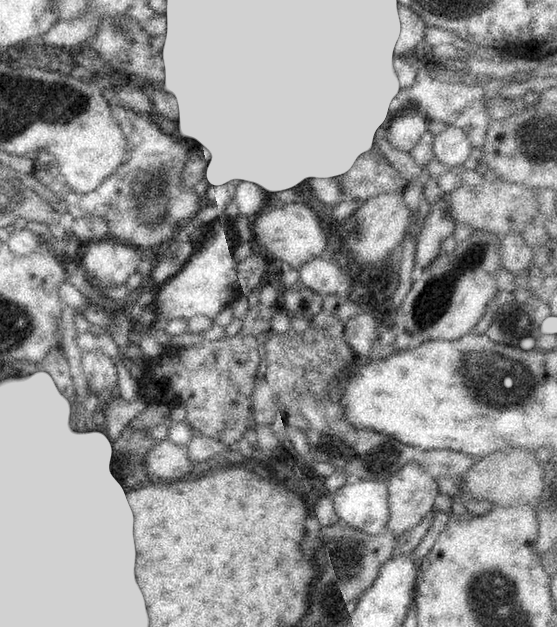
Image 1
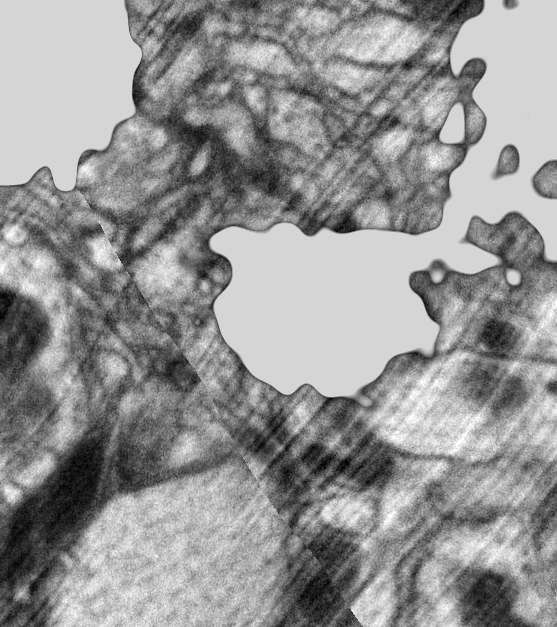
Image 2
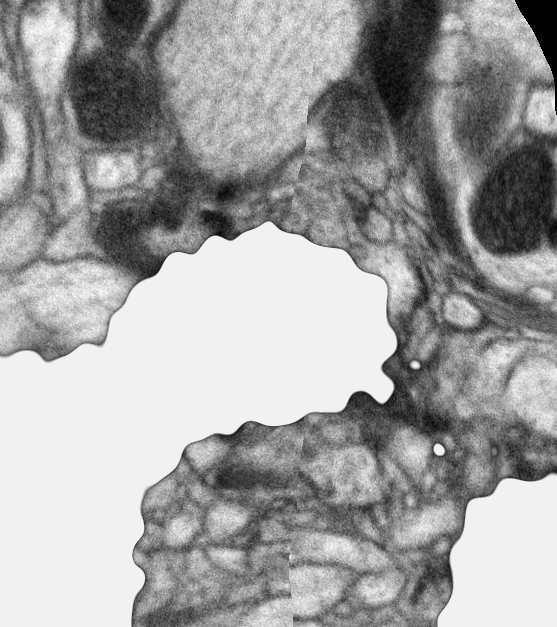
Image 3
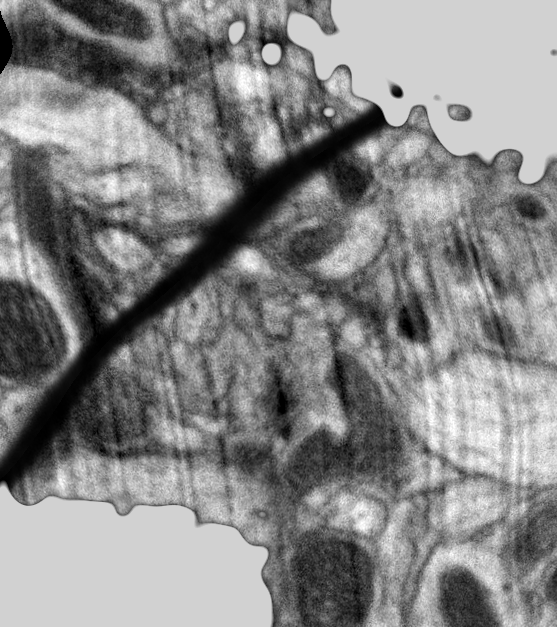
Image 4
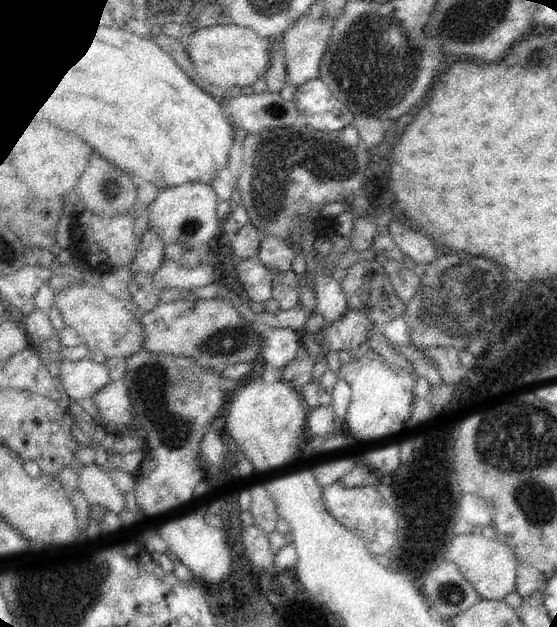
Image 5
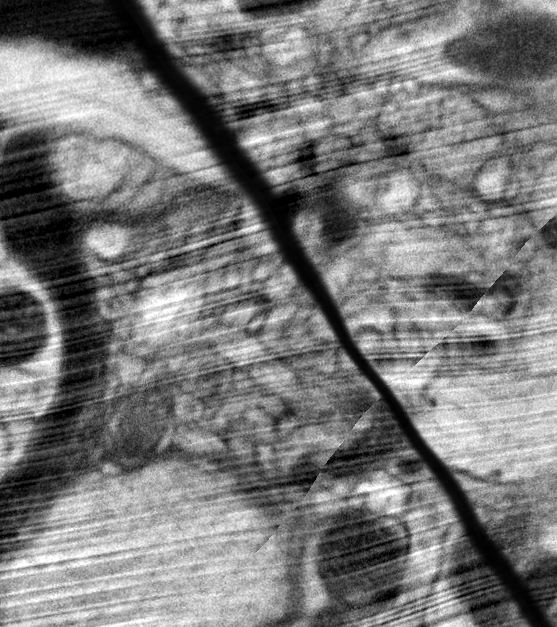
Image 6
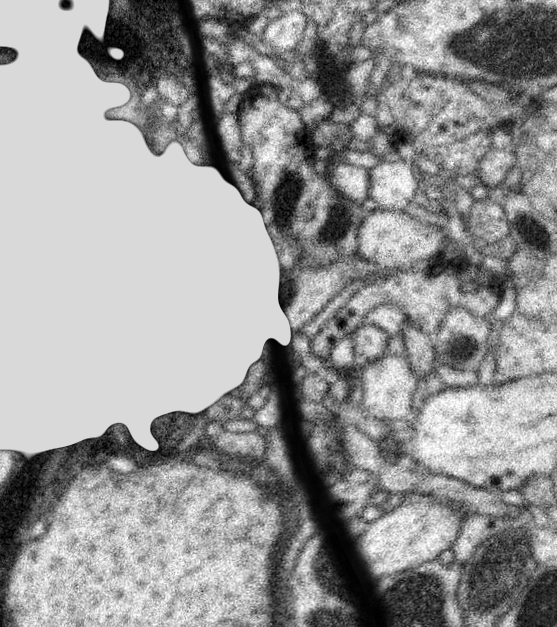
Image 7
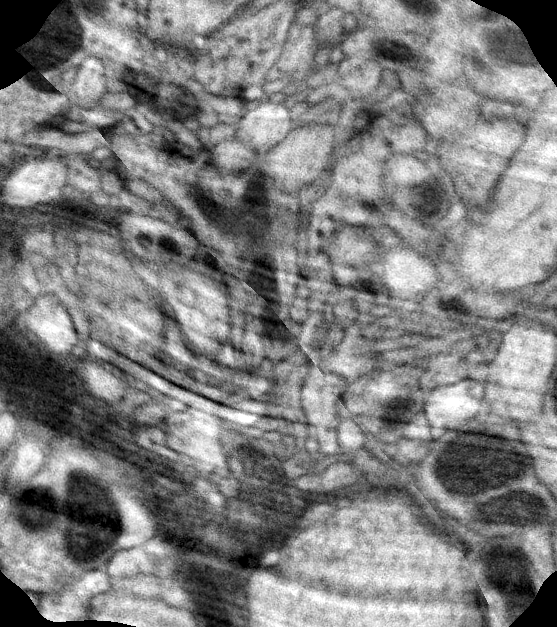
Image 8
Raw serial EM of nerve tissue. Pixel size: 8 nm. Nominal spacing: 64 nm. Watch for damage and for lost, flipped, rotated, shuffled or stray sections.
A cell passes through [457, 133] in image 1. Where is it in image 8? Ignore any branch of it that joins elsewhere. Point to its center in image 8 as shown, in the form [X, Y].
[265, 128]

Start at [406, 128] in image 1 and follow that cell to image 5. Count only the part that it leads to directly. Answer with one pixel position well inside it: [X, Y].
[113, 402]

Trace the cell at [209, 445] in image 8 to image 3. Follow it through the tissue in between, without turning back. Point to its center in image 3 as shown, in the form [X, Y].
[393, 278]

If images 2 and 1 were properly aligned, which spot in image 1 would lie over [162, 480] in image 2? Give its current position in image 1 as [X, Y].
[158, 486]

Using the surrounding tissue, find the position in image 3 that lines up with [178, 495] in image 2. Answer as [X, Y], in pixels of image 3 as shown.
[297, 128]

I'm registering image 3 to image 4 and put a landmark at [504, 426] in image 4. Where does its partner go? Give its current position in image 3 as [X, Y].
[40, 316]

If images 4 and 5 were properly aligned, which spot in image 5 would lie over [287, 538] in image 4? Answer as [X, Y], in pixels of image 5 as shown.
[385, 124]

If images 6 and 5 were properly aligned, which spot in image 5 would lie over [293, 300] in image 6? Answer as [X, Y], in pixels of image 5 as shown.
[281, 325]

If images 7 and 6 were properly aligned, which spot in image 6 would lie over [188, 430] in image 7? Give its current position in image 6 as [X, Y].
[162, 432]

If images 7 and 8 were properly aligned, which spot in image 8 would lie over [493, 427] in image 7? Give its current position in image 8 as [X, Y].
[515, 229]

